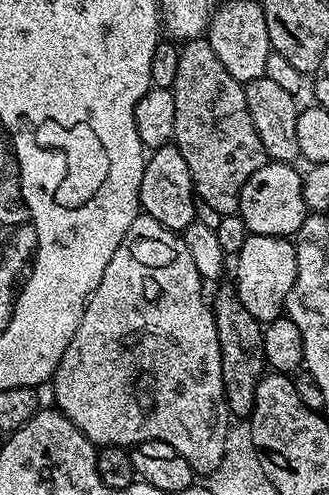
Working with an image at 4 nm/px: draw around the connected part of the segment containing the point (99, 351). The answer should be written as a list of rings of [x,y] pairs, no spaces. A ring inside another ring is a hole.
[[[139,213],[136,220],[132,220],[132,228],[128,228],[128,232],[124,232],[124,240],[120,240],[120,248],[116,248],[116,256],[112,256],[112,260],[108,260],[108,268],[104,268],[104,276],[100,280],[100,284],[96,288],[96,292],[86,302],[86,311],[80,320],[80,324],[76,328],[76,332],[70,341],[70,347],[64,352],[64,356],[60,360],[60,364],[54,369],[54,377],[52,379],[52,387],[54,386],[54,402],[53,405],[62,411],[64,416],[68,416],[68,420],[72,420],[72,424],[76,424],[76,428],[80,428],[80,432],[84,432],[84,436],[88,436],[88,440],[94,443],[95,447],[103,446],[125,446],[127,448],[134,446],[137,442],[147,442],[148,440],[160,440],[164,444],[172,444],[172,448],[176,448],[176,452],[180,452],[180,456],[184,456],[184,460],[188,460],[188,464],[192,464],[195,475],[207,476],[220,468],[221,461],[224,460],[225,452],[225,436],[228,427],[228,411],[226,408],[226,397],[224,396],[224,380],[222,379],[222,361],[220,360],[220,340],[216,332],[216,320],[214,319],[214,311],[208,298],[202,295],[202,286],[204,287],[204,279],[200,276],[200,272],[196,272],[196,264],[192,260],[192,256],[188,253],[188,248],[182,242],[181,237],[175,231],[166,230],[159,222],[152,220],[152,216]]]

